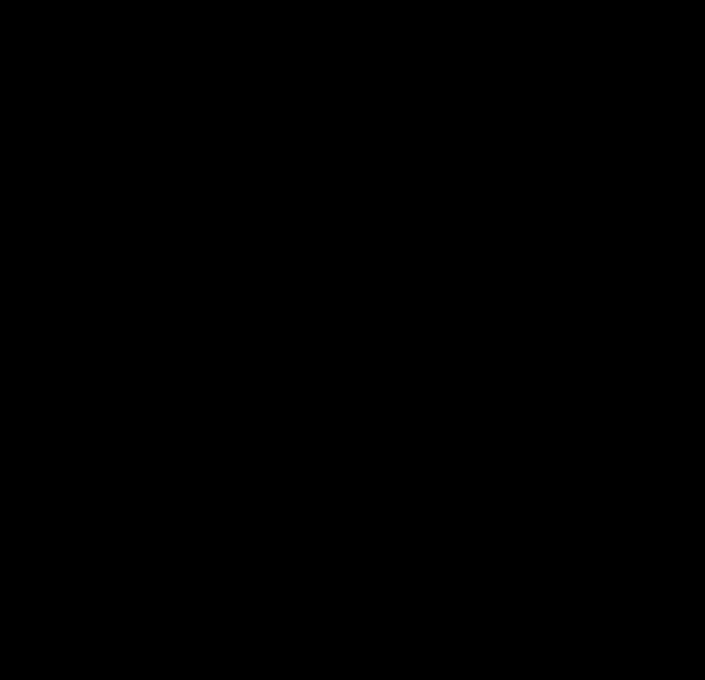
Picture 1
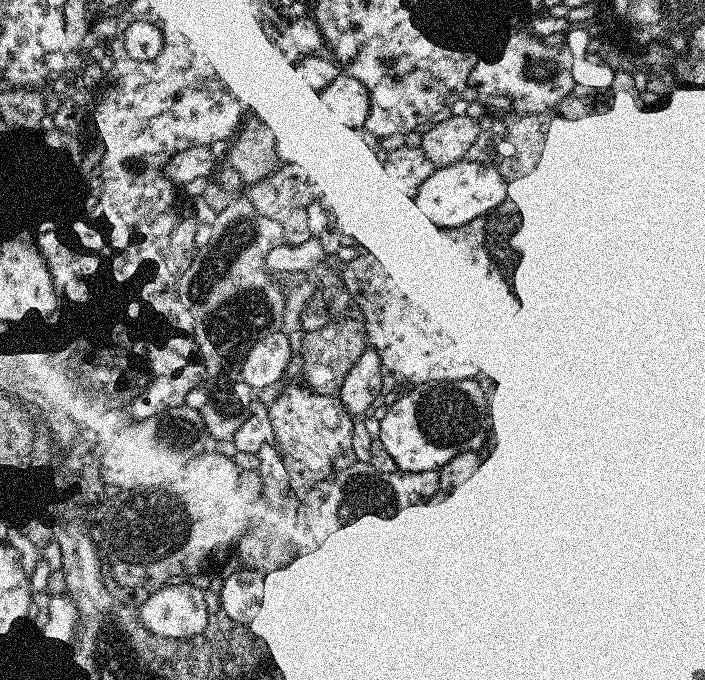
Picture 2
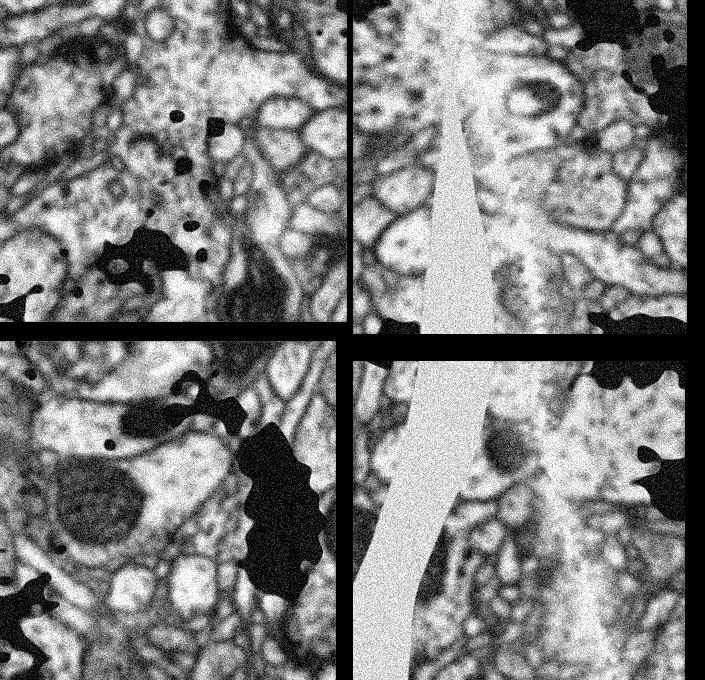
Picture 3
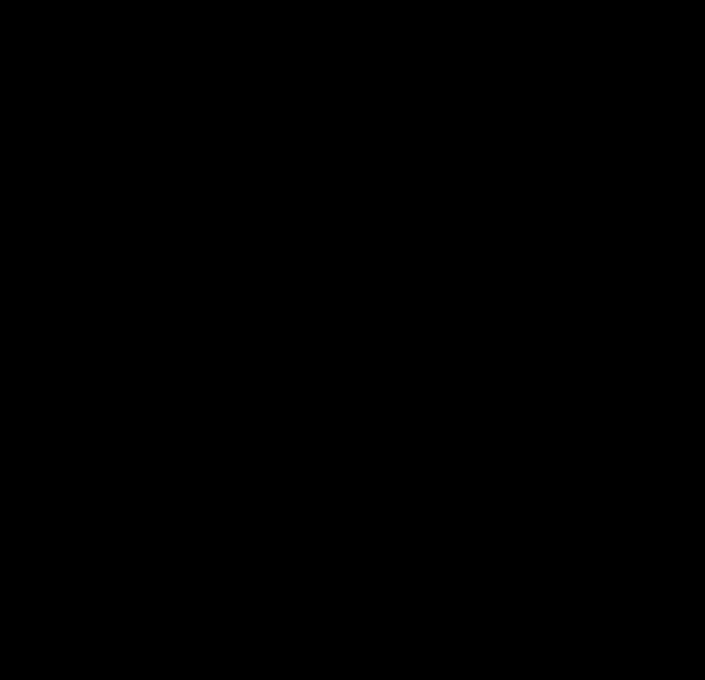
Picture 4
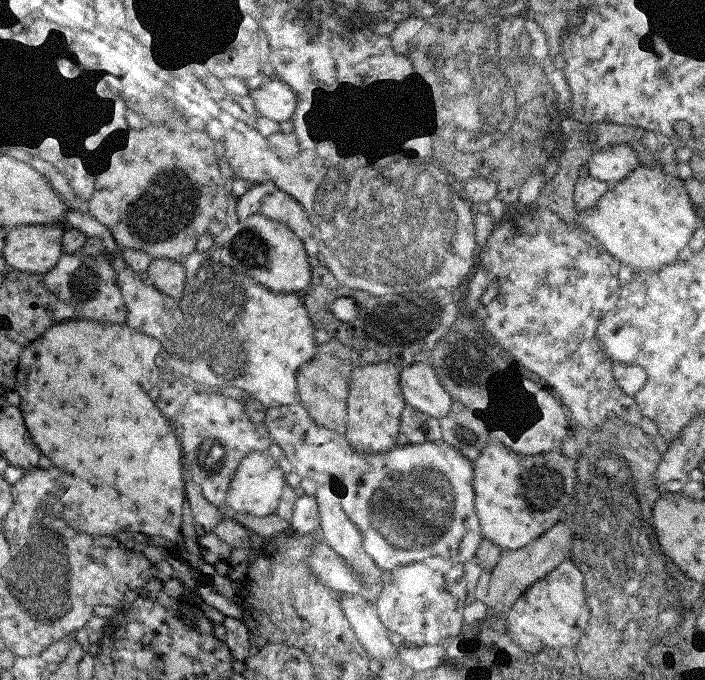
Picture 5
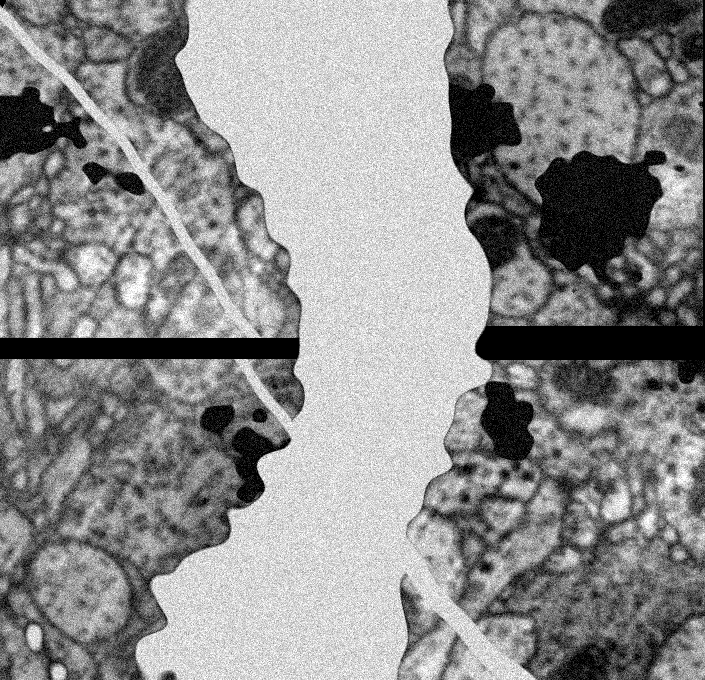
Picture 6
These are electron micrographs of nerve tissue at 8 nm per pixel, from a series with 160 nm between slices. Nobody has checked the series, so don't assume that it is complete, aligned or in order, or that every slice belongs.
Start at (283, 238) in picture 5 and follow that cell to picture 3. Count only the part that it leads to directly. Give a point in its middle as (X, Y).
(424, 238)

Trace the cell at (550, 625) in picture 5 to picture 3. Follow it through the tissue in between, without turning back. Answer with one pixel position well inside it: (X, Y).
(132, 589)

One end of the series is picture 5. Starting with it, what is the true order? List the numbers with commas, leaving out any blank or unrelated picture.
5, 6, 2, 3

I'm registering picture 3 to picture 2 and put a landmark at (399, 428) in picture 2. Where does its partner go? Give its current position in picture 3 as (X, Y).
(391, 457)

